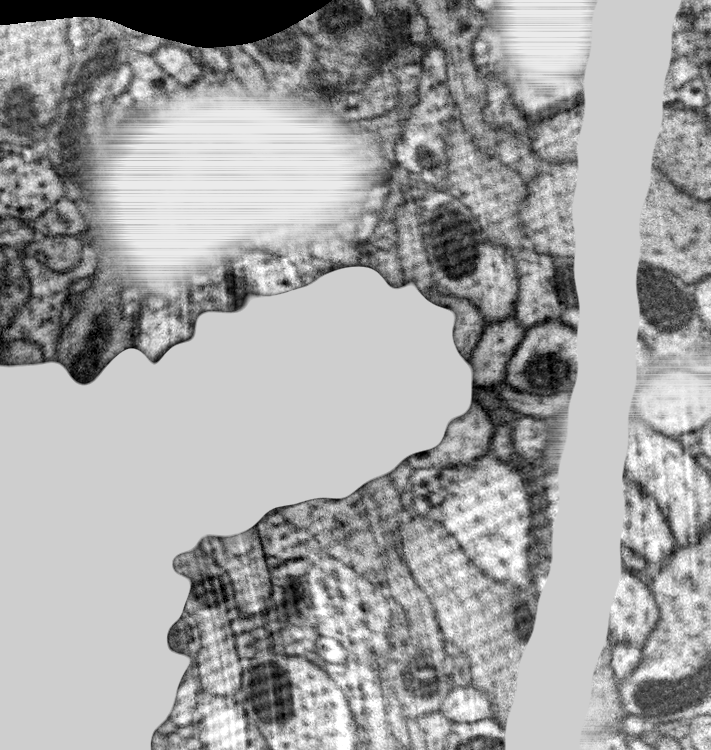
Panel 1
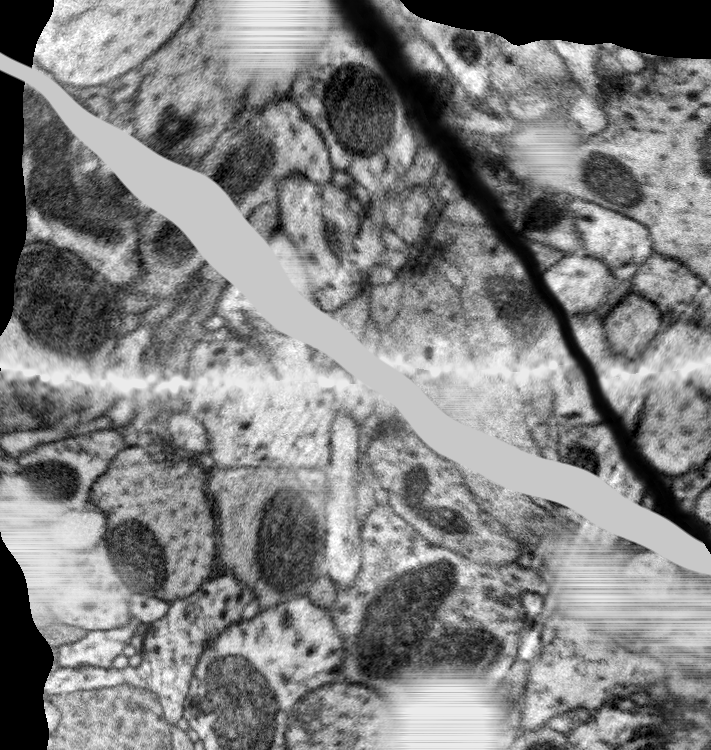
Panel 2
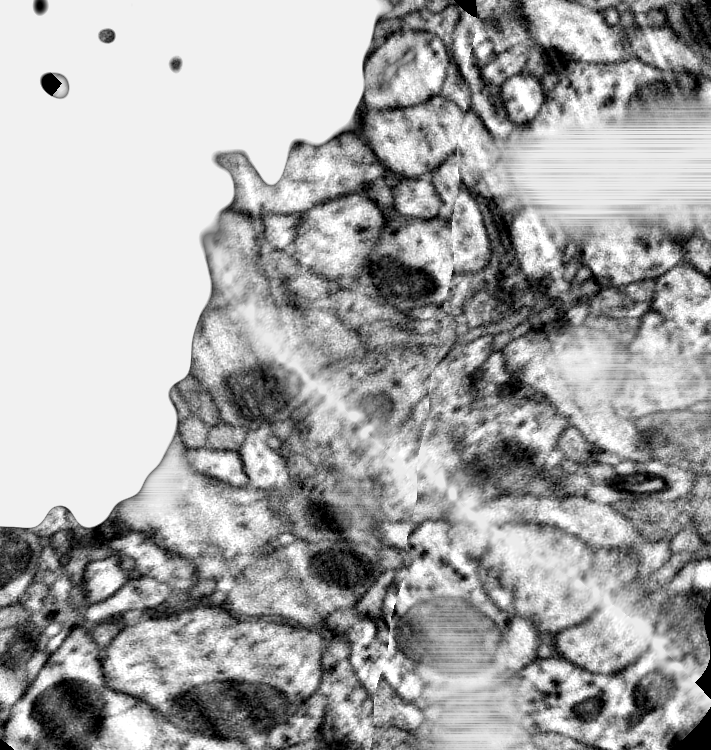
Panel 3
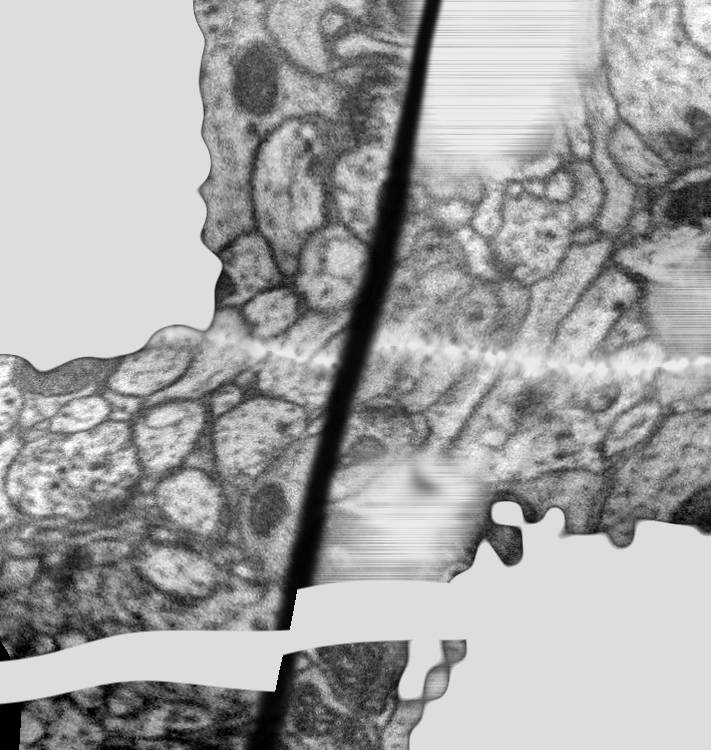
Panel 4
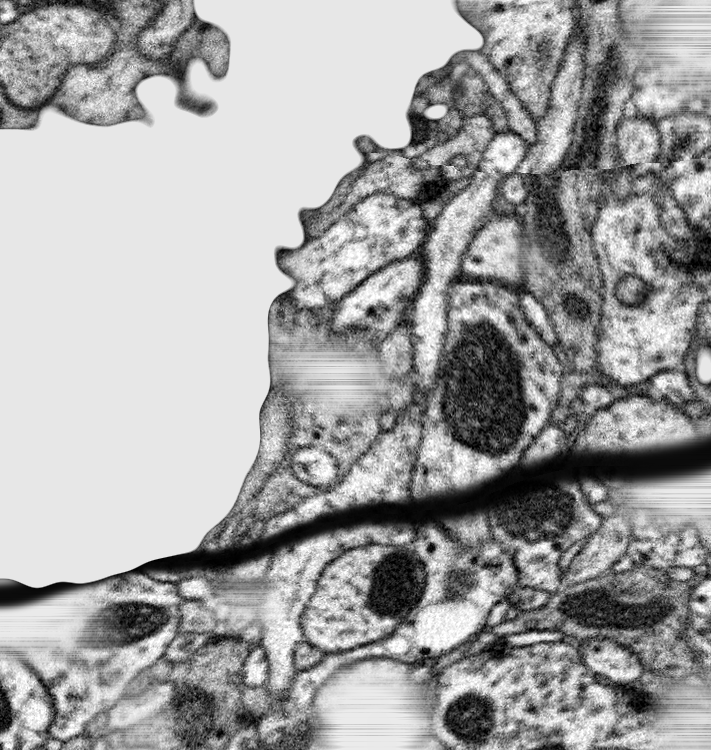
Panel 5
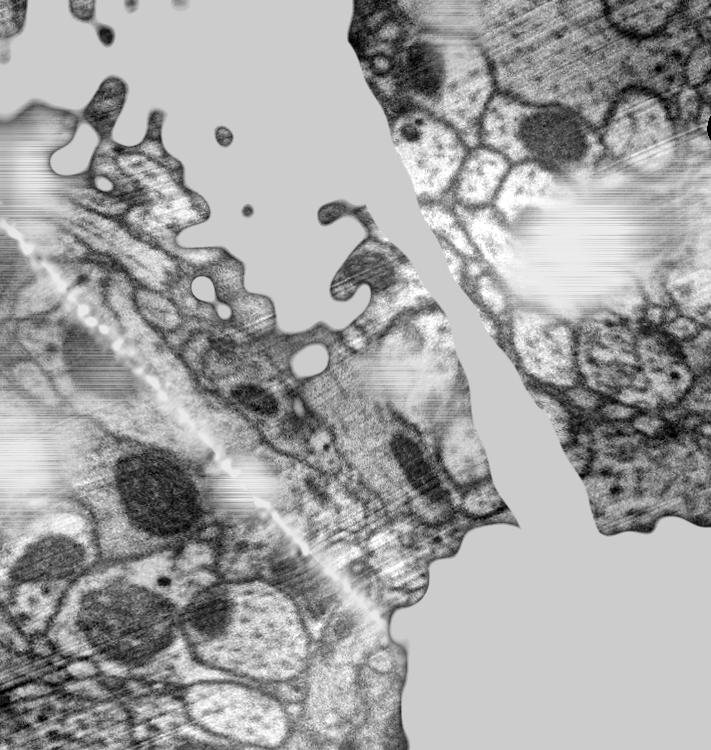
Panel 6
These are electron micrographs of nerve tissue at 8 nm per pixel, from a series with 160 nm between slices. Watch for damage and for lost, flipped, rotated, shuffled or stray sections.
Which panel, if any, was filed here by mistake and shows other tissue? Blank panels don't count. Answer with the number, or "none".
none

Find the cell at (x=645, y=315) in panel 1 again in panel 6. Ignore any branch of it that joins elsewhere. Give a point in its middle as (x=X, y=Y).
(x=555, y=137)

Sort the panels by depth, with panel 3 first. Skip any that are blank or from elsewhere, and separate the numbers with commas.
3, 2, 4, 6, 5, 1

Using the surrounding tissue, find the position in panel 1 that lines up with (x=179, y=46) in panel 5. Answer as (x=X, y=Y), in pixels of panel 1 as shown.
(x=493, y=144)

